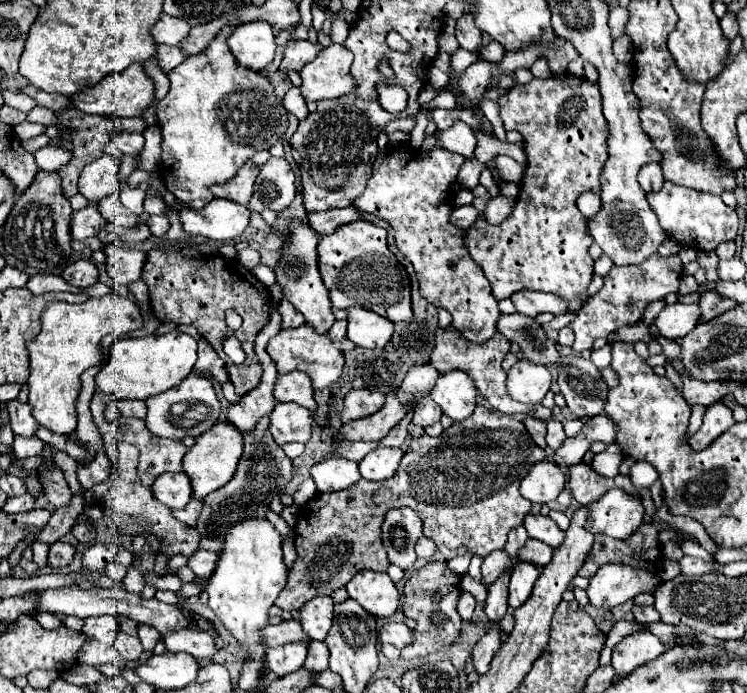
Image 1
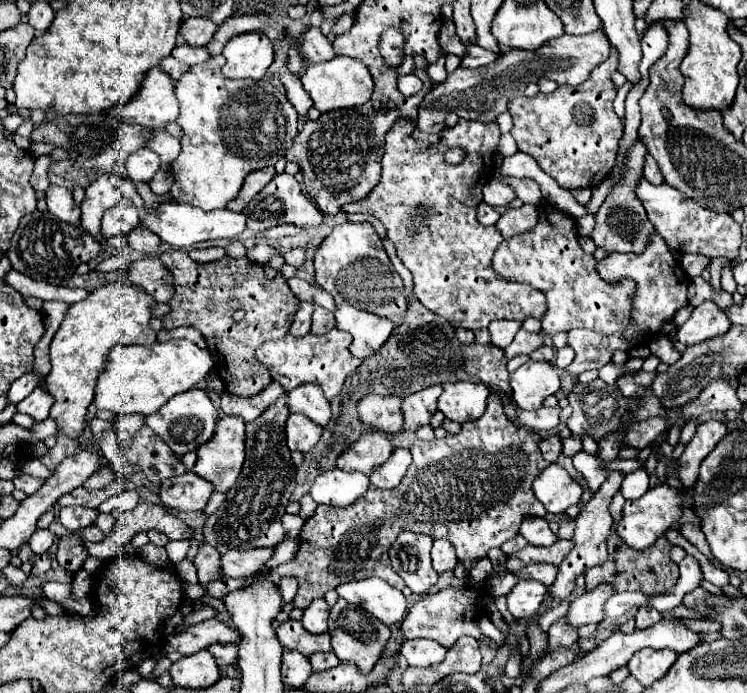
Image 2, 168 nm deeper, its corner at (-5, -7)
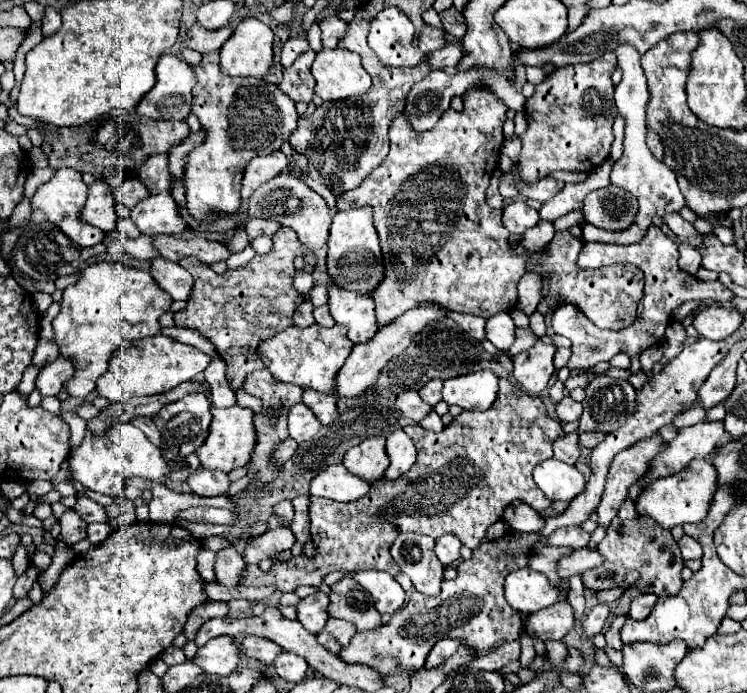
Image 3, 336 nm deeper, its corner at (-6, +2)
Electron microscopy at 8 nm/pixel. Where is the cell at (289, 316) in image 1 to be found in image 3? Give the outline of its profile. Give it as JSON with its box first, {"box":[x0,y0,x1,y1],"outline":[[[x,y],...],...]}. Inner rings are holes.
{"box":[294,300,314,328],"outline":[[[304,300],[304,302],[298,306],[298,310],[296,310],[296,316],[294,316],[294,326],[298,326],[298,328],[306,328],[306,326],[312,326],[312,324],[314,324],[314,316],[312,316],[312,310],[314,310],[312,302]]]}

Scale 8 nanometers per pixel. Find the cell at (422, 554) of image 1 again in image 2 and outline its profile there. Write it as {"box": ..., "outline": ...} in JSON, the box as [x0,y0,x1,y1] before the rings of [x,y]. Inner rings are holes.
{"box":[431,539,457,573],"outline":[[[435,539],[433,541],[431,559],[433,559],[433,569],[437,573],[443,573],[443,571],[449,571],[449,569],[455,569],[457,567],[455,549],[451,549],[451,543],[449,541],[443,541],[443,539]]]}

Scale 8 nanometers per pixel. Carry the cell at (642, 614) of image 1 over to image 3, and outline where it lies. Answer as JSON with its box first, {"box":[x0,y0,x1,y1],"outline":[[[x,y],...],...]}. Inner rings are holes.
{"box":[630,594,658,620],"outline":[[[640,594],[640,596],[636,596],[632,600],[632,606],[630,606],[630,616],[634,620],[644,620],[650,614],[652,606],[656,604],[656,600],[658,600],[658,596],[652,596],[652,594]]]}

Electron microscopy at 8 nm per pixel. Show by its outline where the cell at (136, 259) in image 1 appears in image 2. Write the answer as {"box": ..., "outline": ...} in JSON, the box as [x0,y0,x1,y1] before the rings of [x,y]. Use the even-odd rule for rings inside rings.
{"box":[129,257,171,303],"outline":[[[145,257],[129,265],[129,281],[135,287],[141,287],[155,301],[167,303],[171,299],[171,273],[157,257]]]}

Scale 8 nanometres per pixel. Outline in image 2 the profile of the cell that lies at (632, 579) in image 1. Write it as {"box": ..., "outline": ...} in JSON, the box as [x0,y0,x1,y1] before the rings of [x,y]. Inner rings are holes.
{"box":[569,585,615,627],"outline":[[[599,585],[595,587],[593,591],[587,591],[583,593],[581,597],[577,597],[573,603],[571,603],[571,609],[569,609],[569,621],[575,625],[575,627],[581,627],[585,623],[599,623],[603,619],[603,613],[605,613],[605,603],[609,597],[615,595],[615,587],[613,585]]]}

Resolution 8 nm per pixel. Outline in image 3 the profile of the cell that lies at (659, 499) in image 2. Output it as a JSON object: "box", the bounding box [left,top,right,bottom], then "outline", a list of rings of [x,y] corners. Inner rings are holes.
{"box":[636,458,718,530],"outline":[[[700,458],[700,460],[692,460],[692,464],[688,464],[688,468],[680,470],[672,476],[656,480],[656,484],[652,484],[652,488],[642,490],[642,494],[636,502],[636,508],[638,508],[638,512],[652,516],[662,528],[670,530],[674,526],[704,520],[710,510],[716,488],[718,488],[716,468],[708,460]]]}

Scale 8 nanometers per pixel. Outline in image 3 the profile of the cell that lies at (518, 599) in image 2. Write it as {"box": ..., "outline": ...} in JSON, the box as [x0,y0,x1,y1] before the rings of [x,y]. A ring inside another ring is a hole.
{"box":[504,568,568,614],"outline":[[[518,568],[504,580],[506,602],[520,614],[536,612],[568,598],[568,588],[552,586],[550,580],[532,568]]]}

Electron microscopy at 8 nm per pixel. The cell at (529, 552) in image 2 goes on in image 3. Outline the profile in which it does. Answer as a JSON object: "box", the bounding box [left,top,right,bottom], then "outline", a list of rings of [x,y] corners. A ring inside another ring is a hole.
{"box":[548,528,590,550],"outline":[[[558,528],[550,538],[548,544],[552,546],[566,546],[570,550],[578,550],[588,546],[590,542],[590,534],[584,532],[582,528]]]}

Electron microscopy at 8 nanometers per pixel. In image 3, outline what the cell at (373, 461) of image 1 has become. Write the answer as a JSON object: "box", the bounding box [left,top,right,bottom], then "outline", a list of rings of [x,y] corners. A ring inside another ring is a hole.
{"box":[384,430,416,480],"outline":[[[396,430],[386,440],[386,454],[390,458],[390,466],[384,474],[388,480],[396,480],[406,474],[416,462],[416,446],[412,438],[404,430]]]}

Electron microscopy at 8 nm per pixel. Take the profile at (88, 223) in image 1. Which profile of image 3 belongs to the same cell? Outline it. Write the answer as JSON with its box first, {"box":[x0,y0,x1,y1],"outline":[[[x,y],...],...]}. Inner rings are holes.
{"box":[114,176,148,208],"outline":[[[132,176],[132,178],[126,178],[120,188],[114,192],[114,200],[116,202],[122,202],[124,206],[128,208],[134,208],[140,200],[144,200],[148,196],[148,188],[140,182],[138,176]]]}

